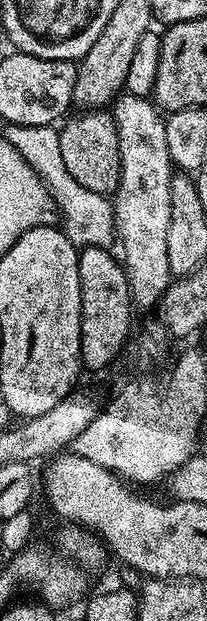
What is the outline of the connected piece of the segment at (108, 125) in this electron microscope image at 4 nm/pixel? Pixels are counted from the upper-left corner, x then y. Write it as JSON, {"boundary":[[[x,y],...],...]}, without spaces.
{"boundary":[[[88,110],[77,120],[59,129],[62,148],[62,159],[66,170],[75,182],[81,183],[87,190],[96,191],[107,197],[115,193],[120,184],[120,147],[118,130],[112,113],[108,110]]]}

